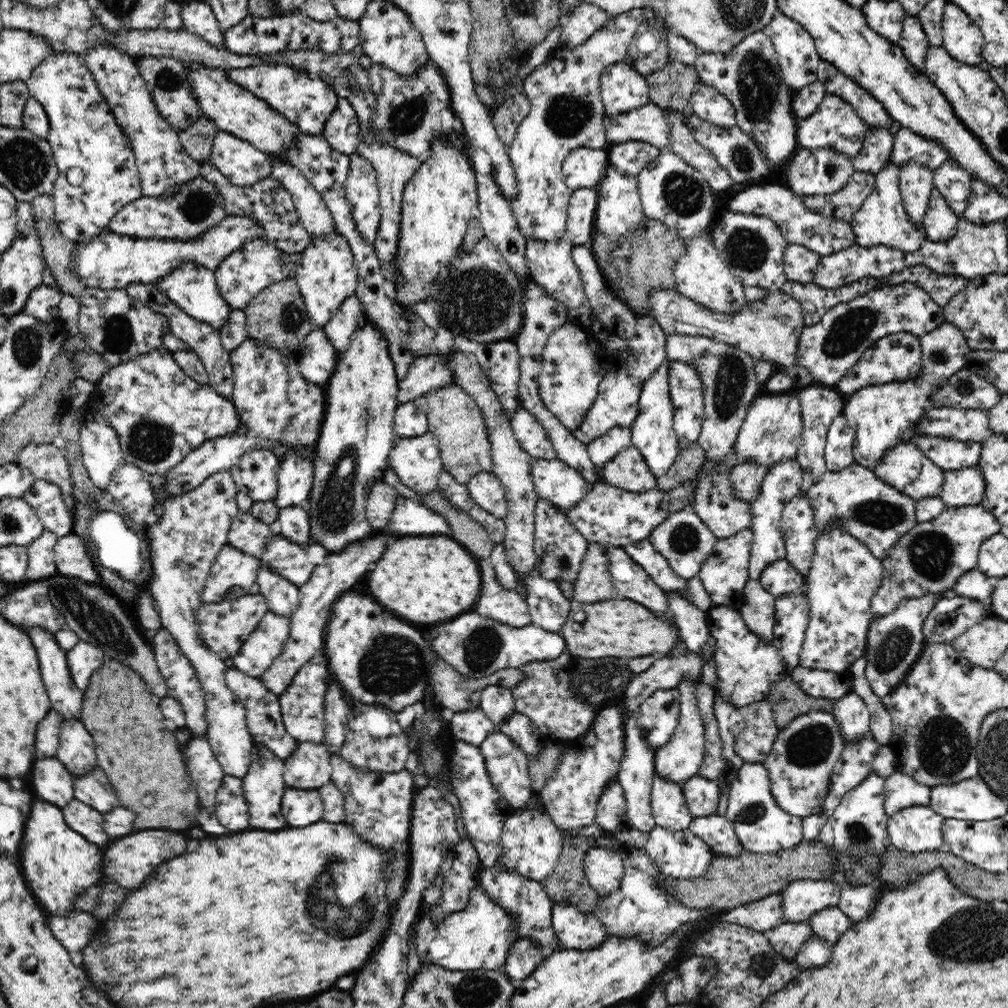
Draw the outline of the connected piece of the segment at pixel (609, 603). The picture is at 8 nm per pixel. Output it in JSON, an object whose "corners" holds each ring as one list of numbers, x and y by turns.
{"corners":[[572,598,568,618,558,630,564,637,568,652,586,659,603,659,604,657,631,659,634,657,656,654,665,656,682,644,678,625,672,616,658,617,644,605,632,600,612,598,600,602,582,604]]}

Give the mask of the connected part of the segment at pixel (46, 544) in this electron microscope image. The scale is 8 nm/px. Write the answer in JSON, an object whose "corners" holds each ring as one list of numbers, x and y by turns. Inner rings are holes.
{"corners":[[45,530,32,544,29,544,25,582,40,582,58,574,54,556,58,539,58,535]]}

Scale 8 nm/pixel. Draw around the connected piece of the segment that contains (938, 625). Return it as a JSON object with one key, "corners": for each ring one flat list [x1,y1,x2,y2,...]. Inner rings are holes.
{"corners":[[947,596,938,600,924,620,924,644,951,644,966,629,981,623,988,610,975,600,961,596]]}

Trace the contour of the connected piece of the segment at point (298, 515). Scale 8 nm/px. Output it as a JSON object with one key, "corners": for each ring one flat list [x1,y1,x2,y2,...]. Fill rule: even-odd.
{"corners":[[288,506,280,508,279,518,281,525,280,534,293,542,299,542,307,547,312,542,312,529,308,523,306,510,301,506]]}

